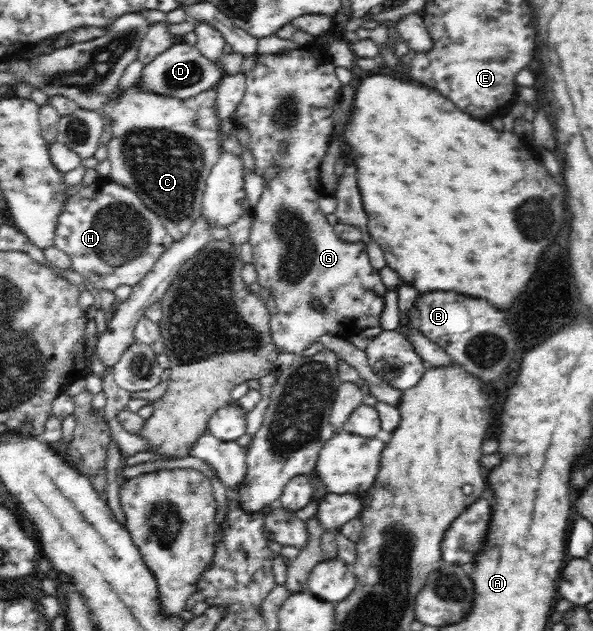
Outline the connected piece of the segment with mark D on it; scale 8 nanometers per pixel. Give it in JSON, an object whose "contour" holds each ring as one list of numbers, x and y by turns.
{"contour":[[183,41,164,51,162,55,143,67,139,83,144,83,144,90,156,94,186,99,195,97,218,86,218,83,225,77,223,67,219,61,214,62,202,55,202,52,193,45,187,45]]}

